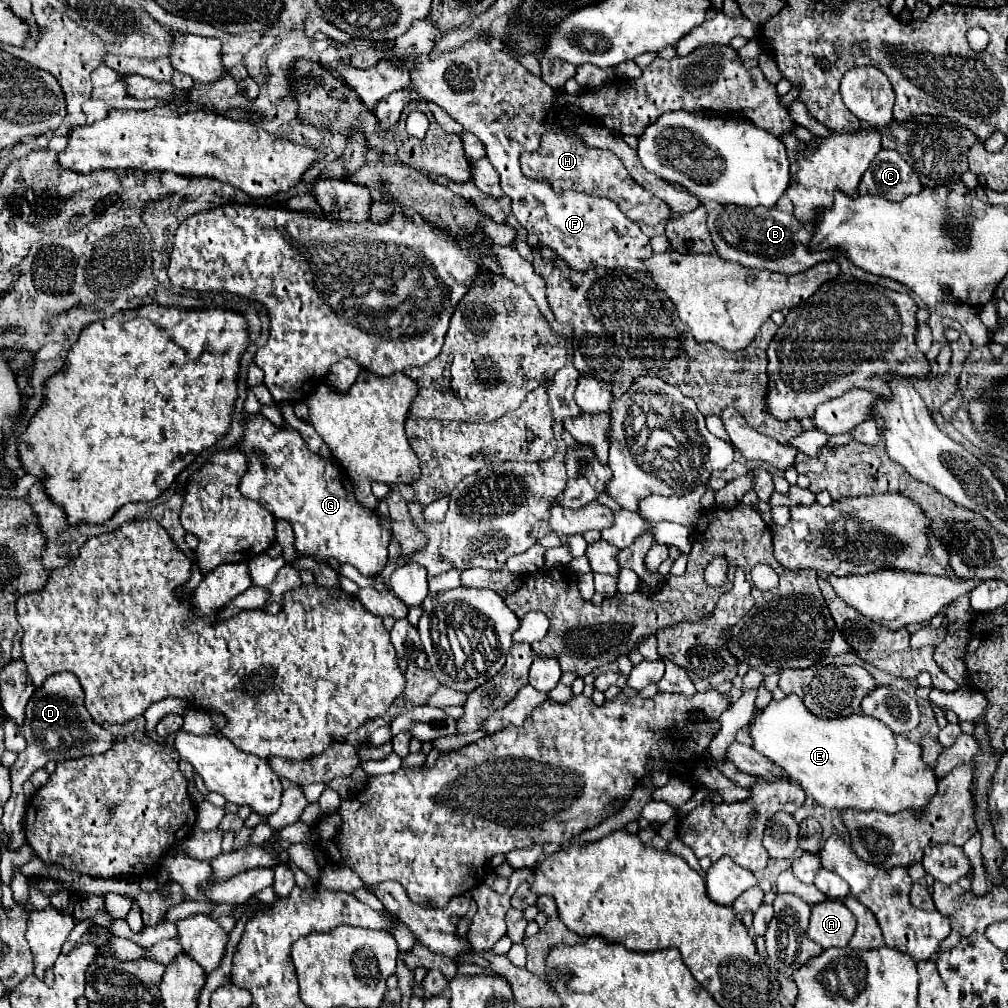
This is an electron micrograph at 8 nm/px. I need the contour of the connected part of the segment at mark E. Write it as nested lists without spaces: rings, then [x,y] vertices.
[[[787,695],[783,701],[771,701],[763,711],[759,711],[755,717],[753,717],[753,723],[751,723],[751,737],[753,737],[753,747],[757,751],[761,751],[767,759],[771,759],[773,763],[777,763],[779,767],[785,769],[785,773],[789,775],[791,781],[799,783],[801,789],[811,795],[821,807],[825,809],[857,809],[857,811],[883,811],[883,813],[899,813],[899,811],[921,811],[927,801],[931,801],[931,797],[937,793],[937,777],[933,773],[933,769],[929,765],[925,765],[925,761],[921,759],[921,745],[919,743],[913,743],[909,741],[907,737],[903,735],[895,735],[887,725],[883,725],[881,721],[869,717],[869,715],[849,715],[849,717],[839,717],[839,719],[821,719],[821,717],[815,717],[805,705],[803,701],[797,697],[797,695]]]

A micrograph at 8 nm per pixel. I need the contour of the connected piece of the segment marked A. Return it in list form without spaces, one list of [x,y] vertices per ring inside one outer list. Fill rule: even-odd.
[[[823,901],[811,907],[807,933],[823,949],[845,947],[855,933],[855,917],[843,903]]]

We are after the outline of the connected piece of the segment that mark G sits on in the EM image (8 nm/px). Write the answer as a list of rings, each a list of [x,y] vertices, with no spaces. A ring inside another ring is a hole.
[[[261,415],[249,417],[241,449],[249,459],[249,473],[239,485],[241,493],[269,509],[275,519],[291,523],[297,555],[315,561],[337,559],[339,563],[351,563],[365,577],[377,575],[387,565],[391,521],[359,505],[349,477],[345,473],[341,477],[337,465],[311,453],[295,429],[277,429]]]

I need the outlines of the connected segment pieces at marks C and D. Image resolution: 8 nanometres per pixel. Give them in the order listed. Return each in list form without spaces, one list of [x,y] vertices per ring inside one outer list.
[[[881,149],[859,183],[859,195],[879,195],[887,201],[901,201],[921,193],[923,183],[913,167],[891,149]]]
[[[57,673],[53,677],[49,677],[39,689],[35,689],[33,697],[27,703],[25,709],[25,723],[21,727],[23,737],[27,741],[25,751],[19,753],[15,765],[11,767],[11,783],[13,783],[13,793],[9,797],[9,801],[5,803],[5,813],[1,817],[3,829],[9,837],[7,849],[9,851],[17,851],[23,843],[25,843],[25,829],[23,829],[23,821],[25,821],[25,795],[23,795],[23,783],[25,779],[29,779],[29,775],[33,771],[37,771],[39,767],[45,767],[47,761],[65,761],[65,759],[75,759],[75,757],[83,757],[83,755],[97,755],[97,753],[105,753],[111,745],[113,745],[113,737],[109,733],[105,733],[105,729],[101,725],[97,725],[85,705],[83,705],[83,689],[77,681],[77,677],[73,673]]]

